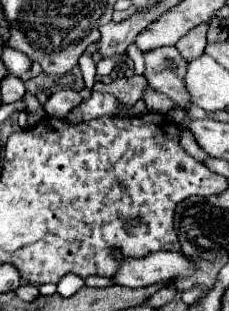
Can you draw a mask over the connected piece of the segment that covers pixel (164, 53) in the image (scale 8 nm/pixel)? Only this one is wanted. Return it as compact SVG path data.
M159 47L143 53L145 77L149 87L167 95L173 101L173 109L187 109L189 93L185 93L185 69L187 61L179 55L175 47Z

